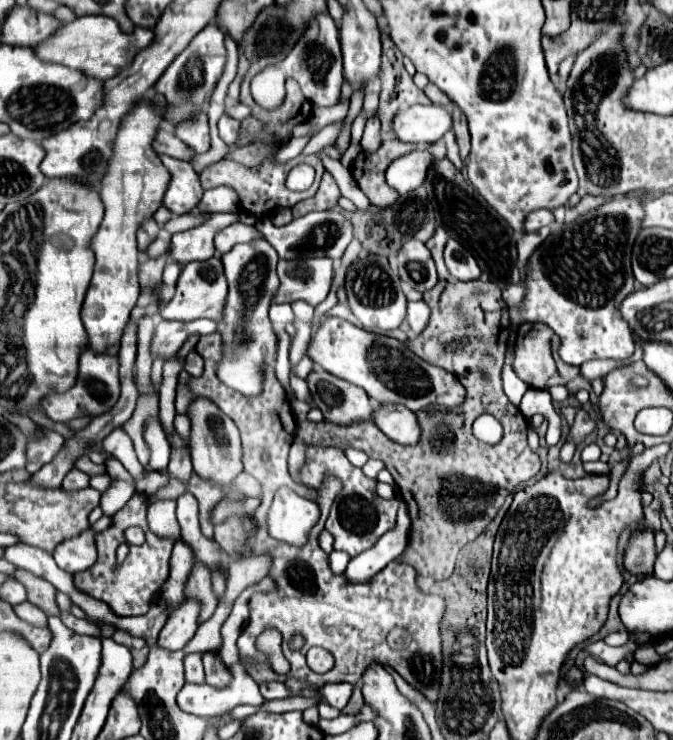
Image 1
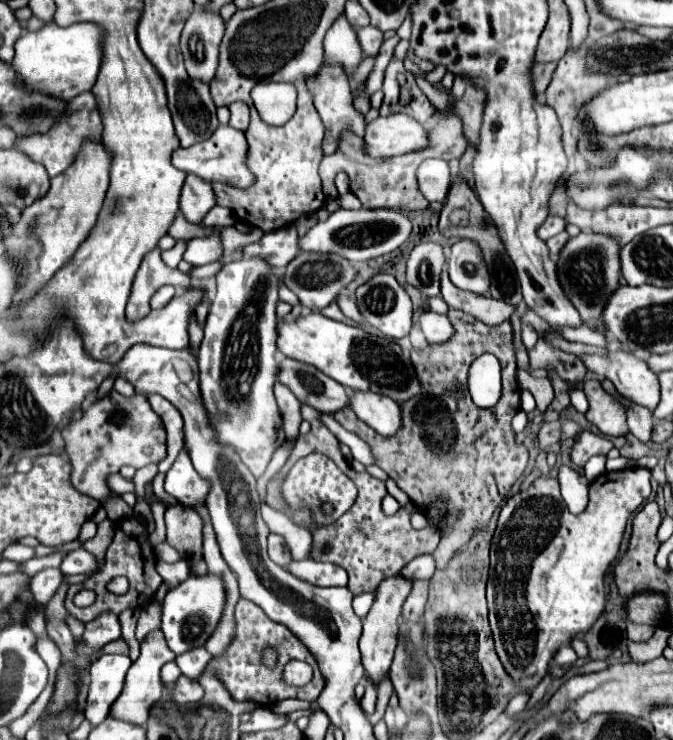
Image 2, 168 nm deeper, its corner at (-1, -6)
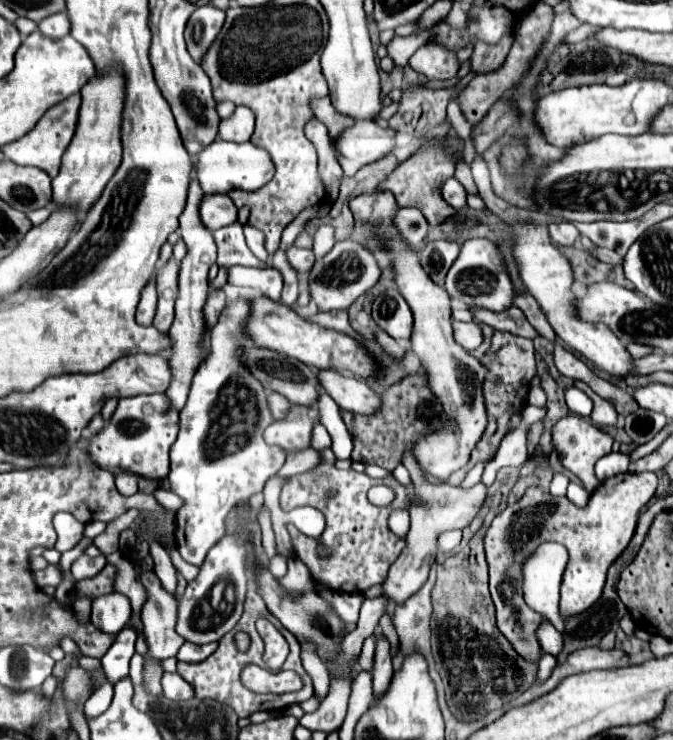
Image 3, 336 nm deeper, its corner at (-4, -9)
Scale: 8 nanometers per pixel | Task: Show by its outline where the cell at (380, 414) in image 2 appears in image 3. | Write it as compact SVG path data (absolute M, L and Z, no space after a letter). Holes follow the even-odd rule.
M319 371L319 379L323 379L323 389L345 411L357 415L375 415L383 405L381 395L375 393L365 381L339 375L335 371Z

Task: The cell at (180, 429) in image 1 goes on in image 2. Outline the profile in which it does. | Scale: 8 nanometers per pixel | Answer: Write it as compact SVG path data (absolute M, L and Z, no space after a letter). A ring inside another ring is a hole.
M158 394L148 396L148 402L156 410L156 414L160 414L160 418L162 418L162 422L166 426L166 432L168 432L168 456L166 456L166 460L162 460L158 464L158 470L166 472L172 466L172 462L176 460L176 456L178 456L180 448L182 448L182 442L184 442L182 416L180 416L178 408L172 402L168 402L166 398L162 398Z

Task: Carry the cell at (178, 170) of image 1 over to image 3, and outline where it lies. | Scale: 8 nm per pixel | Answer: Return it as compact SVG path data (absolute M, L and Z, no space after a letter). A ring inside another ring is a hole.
M219 193L203 195L199 205L199 217L209 231L215 231L237 219L237 207L231 203L227 195L219 195Z

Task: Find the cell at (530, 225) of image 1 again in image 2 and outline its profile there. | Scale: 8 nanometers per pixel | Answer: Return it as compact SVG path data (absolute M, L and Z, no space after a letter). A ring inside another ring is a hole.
M548 216L548 218L544 220L544 224L540 226L538 236L540 236L542 240L548 240L548 238L552 238L552 236L564 232L564 230L566 230L566 220L564 220L564 218L560 218L560 216Z

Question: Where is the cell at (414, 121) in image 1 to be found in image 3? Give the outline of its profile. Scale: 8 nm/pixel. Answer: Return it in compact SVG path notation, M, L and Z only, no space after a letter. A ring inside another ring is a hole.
M365 119L347 127L347 131L343 131L335 141L343 177L353 177L361 167L389 155L395 149L395 135L395 129Z

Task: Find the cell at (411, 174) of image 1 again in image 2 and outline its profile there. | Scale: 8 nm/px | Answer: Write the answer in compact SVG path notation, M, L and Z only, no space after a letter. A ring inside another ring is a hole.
M424 160L424 164L418 168L418 182L422 194L430 202L444 202L448 188L452 186L448 164L444 160Z

